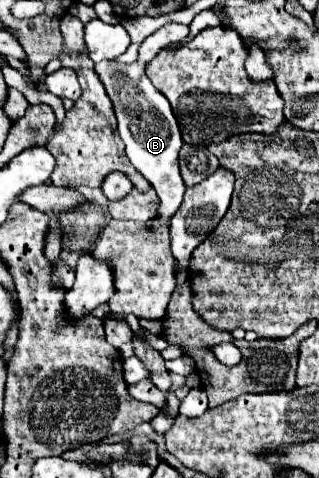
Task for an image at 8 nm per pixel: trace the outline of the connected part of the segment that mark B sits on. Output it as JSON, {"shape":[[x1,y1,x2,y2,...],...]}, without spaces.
{"shape":[[168,23,142,41,138,59,134,63,130,63,130,65,124,65,118,61,96,63,96,75,100,77,102,85,106,87,106,93,116,111,118,131,126,145,126,155,132,161,132,165,156,189,156,193,160,197,158,217,162,221,168,221,176,213,176,209,182,203,184,191,186,191,184,181,180,177,180,165,178,165,178,153,180,153,180,147,184,145,184,141,182,141,178,121,172,113,172,107,170,107,168,99,160,91,156,91,156,87,152,87,152,81,146,75,146,65,158,55,160,49,186,39,188,33,190,33,188,25]]}

